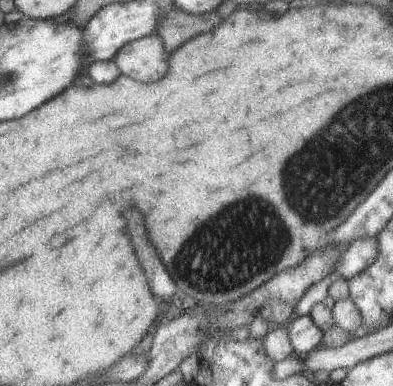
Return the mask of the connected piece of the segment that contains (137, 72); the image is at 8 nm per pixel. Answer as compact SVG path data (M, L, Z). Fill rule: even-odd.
M152 33L127 42L112 58L116 68L138 82L156 82L166 74L166 49L162 39Z

